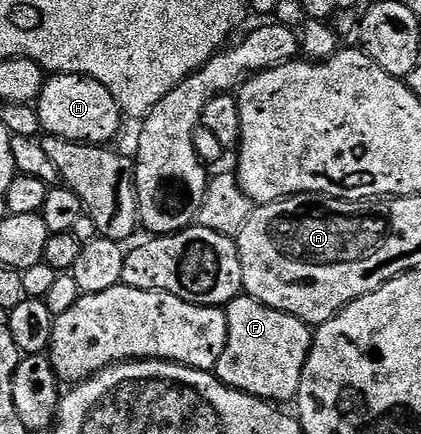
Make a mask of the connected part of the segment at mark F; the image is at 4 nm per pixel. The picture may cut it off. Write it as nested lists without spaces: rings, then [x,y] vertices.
[[[239,295],[227,305],[224,305],[225,313],[227,314],[227,346],[223,346],[223,354],[219,357],[219,362],[215,369],[215,375],[218,380],[224,382],[229,388],[234,388],[237,392],[246,392],[248,396],[258,396],[260,400],[270,402],[281,402],[277,400],[296,401],[297,391],[299,390],[299,382],[303,378],[303,366],[309,357],[309,351],[313,345],[313,332],[310,325],[303,323],[299,318],[295,318],[291,314],[283,314],[279,310],[271,310],[271,306],[263,306],[263,302],[259,302],[255,298],[247,295]]]

